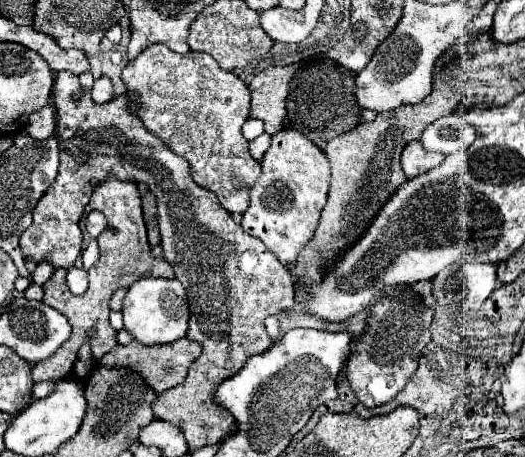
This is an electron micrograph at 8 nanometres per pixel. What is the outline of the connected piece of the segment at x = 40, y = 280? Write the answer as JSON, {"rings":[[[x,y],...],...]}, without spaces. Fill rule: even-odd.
{"rings":[[[40,263],[32,273],[32,281],[38,285],[44,285],[52,277],[52,273],[54,273],[54,267],[50,263]]]}

